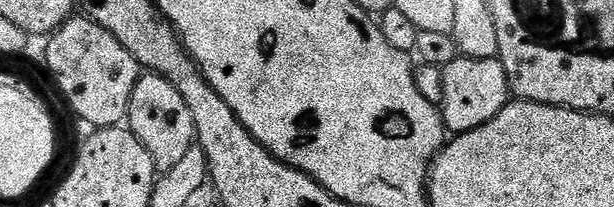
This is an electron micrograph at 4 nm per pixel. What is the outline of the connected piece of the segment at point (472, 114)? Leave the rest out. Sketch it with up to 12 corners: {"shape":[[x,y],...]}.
{"shape":[[459,55],[442,69],[450,134],[484,126],[511,103],[497,58]]}

